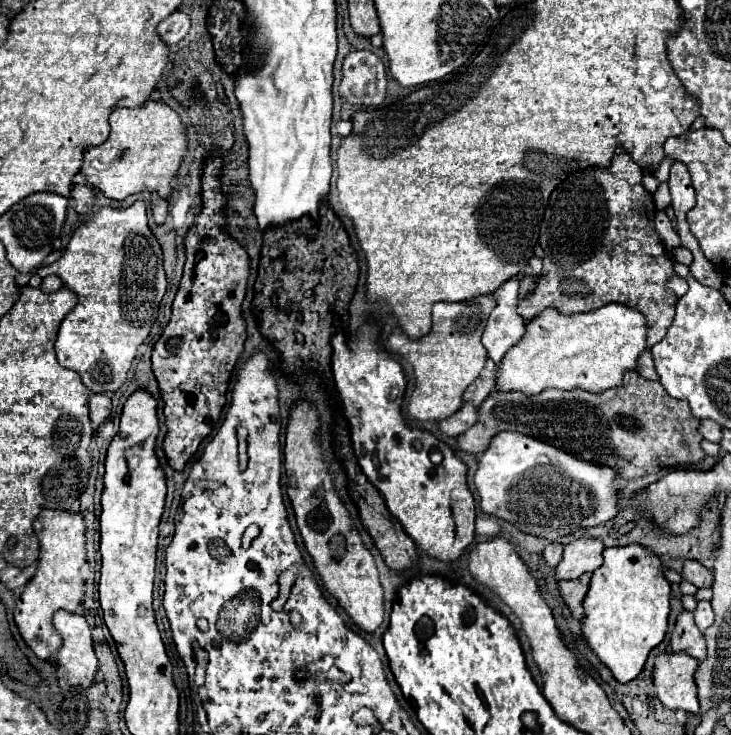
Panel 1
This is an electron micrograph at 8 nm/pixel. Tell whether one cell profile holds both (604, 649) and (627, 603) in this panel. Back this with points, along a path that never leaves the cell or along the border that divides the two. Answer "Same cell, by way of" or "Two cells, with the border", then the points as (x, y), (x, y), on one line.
Same cell, by way of (630, 617)

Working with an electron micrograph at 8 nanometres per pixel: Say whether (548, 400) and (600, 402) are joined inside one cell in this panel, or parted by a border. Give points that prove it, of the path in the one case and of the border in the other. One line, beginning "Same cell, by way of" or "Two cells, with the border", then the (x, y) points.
Same cell, by way of (573, 407)

